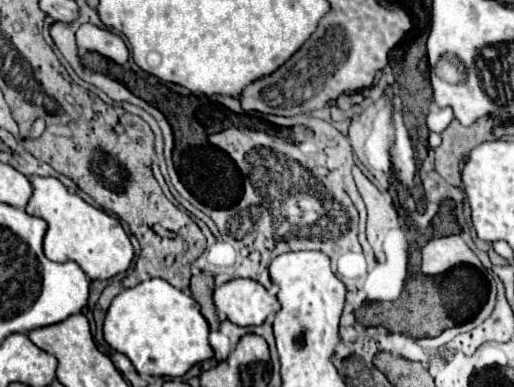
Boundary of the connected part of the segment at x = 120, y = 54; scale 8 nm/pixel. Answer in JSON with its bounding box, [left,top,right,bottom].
[76,24,128,64]

